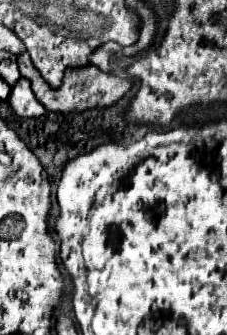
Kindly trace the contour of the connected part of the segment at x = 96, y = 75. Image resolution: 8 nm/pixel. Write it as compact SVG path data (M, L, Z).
M23 53L19 59L19 71L23 77L27 77L31 81L31 89L35 93L35 97L39 99L39 103L47 109L47 111L55 111L55 113L73 113L73 111L85 111L85 109L93 109L93 107L111 107L115 105L131 87L133 83L129 79L121 79L119 75L109 75L103 73L99 67L95 65L87 65L81 69L67 69L63 85L59 89L51 89L45 79L39 75L39 71L35 69L35 65L29 59L29 53Z

